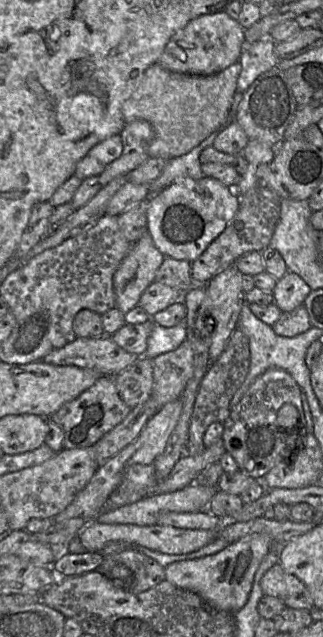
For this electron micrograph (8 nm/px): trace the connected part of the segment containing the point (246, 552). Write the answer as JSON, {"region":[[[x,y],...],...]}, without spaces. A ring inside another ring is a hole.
{"region":[[[250,534],[216,554],[169,564],[165,568],[166,580],[179,588],[199,594],[218,610],[236,613],[246,605],[255,574],[273,545],[273,539],[267,534]]]}

